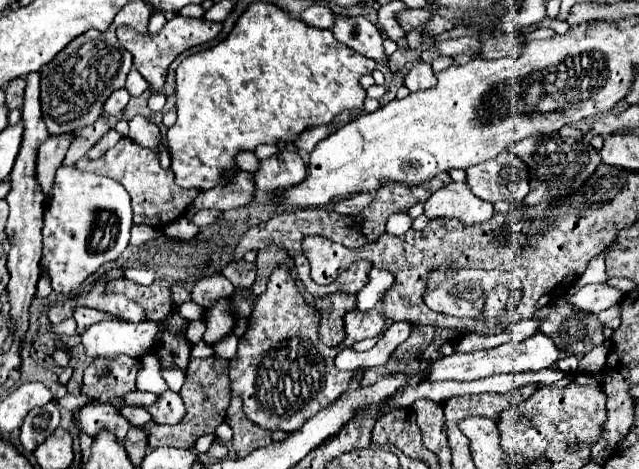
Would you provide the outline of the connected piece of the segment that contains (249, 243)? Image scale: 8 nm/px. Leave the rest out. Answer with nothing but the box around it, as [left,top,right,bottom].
[233,173,451,297]

